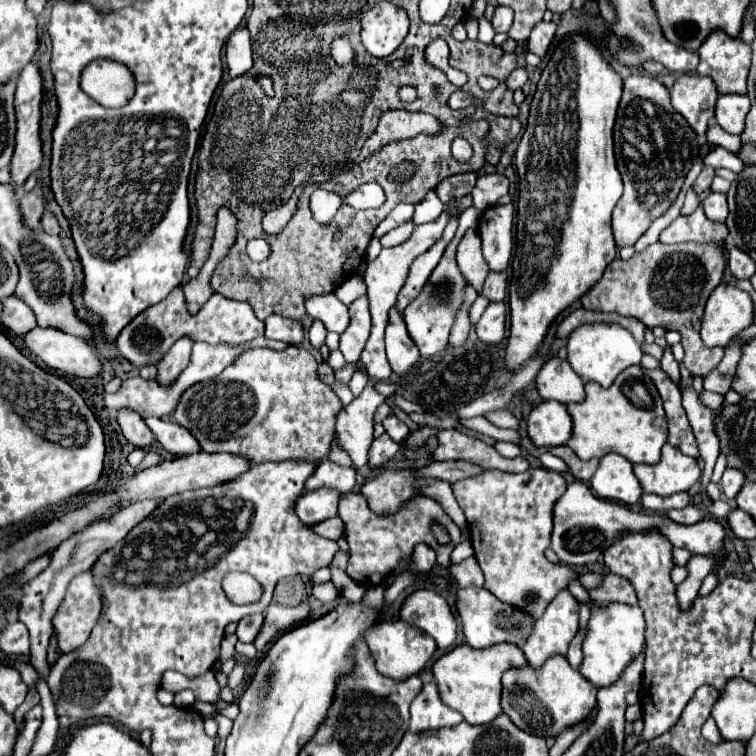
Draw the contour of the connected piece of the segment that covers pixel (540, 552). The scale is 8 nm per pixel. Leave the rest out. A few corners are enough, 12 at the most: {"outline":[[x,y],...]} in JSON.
{"outline":[[546,468],[452,484],[484,588],[540,618],[576,576],[552,564]]}

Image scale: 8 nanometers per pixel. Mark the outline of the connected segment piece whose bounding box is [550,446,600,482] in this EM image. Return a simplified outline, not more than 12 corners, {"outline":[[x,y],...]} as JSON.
{"outline":[[568,446],[550,452],[566,462],[576,480],[588,480],[596,472],[596,458],[580,462]]}

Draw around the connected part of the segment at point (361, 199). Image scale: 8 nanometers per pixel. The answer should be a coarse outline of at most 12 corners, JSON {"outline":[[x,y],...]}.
{"outline":[[377,183],[362,184],[345,197],[358,210],[385,202]]}

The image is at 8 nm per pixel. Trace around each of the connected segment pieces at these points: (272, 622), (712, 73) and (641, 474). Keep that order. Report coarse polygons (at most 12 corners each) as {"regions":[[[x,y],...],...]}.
{"regions":[[[270,604],[254,640],[266,654],[278,636],[310,618],[308,604],[286,608]],[[714,30],[700,46],[698,74],[720,94],[746,94],[746,42]],[[666,444],[658,464],[638,464],[644,492],[688,492],[702,472],[694,458]]]}

